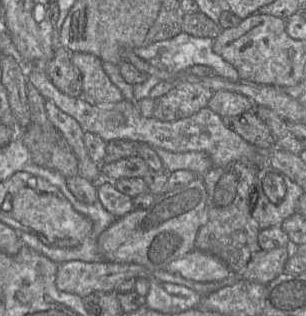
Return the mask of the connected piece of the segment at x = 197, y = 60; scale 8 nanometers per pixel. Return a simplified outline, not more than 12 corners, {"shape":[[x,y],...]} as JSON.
{"shape":[[185,32],[134,49],[159,58],[173,73],[194,65],[239,81],[236,69],[213,51],[214,39]]}

